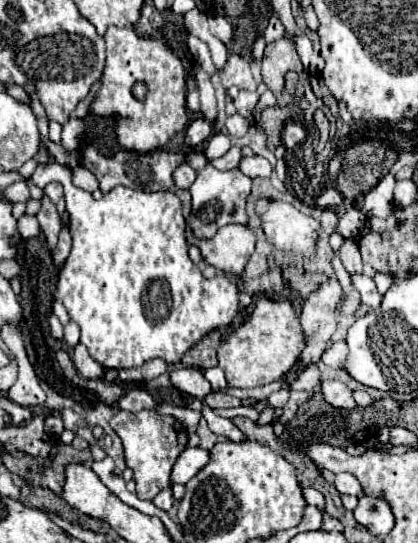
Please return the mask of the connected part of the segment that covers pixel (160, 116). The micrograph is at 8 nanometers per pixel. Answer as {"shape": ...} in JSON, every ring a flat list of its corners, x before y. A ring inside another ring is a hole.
{"shape":[[110,27,106,31,104,39,106,39,106,67,104,67,104,75,100,79,102,89,90,109,102,117,116,117,116,137,124,149,146,153,146,151,154,151,158,147,164,147,166,141,176,131,184,129,184,125,188,121,186,85,184,85,186,73,184,73,184,67,182,67,178,55,174,55,161,40,138,37,132,27],[138,81,142,81,148,87,144,101,136,101,132,97,132,87]]}

